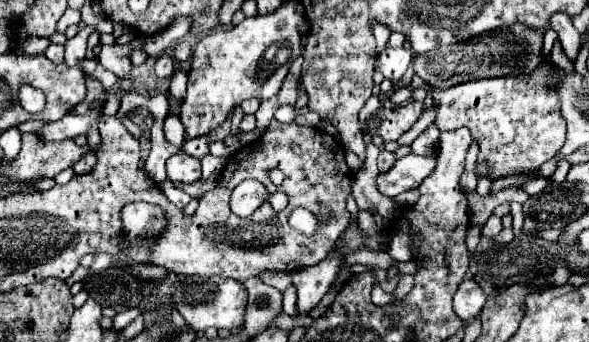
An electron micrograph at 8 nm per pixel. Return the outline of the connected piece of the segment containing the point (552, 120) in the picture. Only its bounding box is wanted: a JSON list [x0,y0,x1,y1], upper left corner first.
[432,62,566,180]

